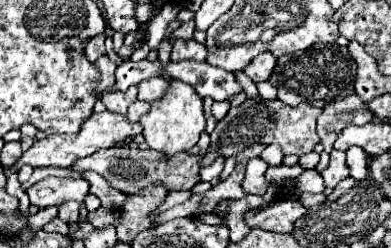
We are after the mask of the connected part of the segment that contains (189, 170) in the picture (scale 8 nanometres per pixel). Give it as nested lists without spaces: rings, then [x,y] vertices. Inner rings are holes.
[[[115,146],[115,148],[99,150],[93,156],[79,160],[73,166],[73,170],[93,170],[93,172],[101,174],[103,178],[107,178],[113,188],[126,194],[135,194],[137,190],[141,190],[147,184],[157,182],[157,180],[161,180],[163,186],[169,190],[191,190],[199,180],[199,164],[201,164],[201,156],[191,156],[187,152],[173,154],[173,158],[161,158],[161,154],[157,154],[157,150]]]

